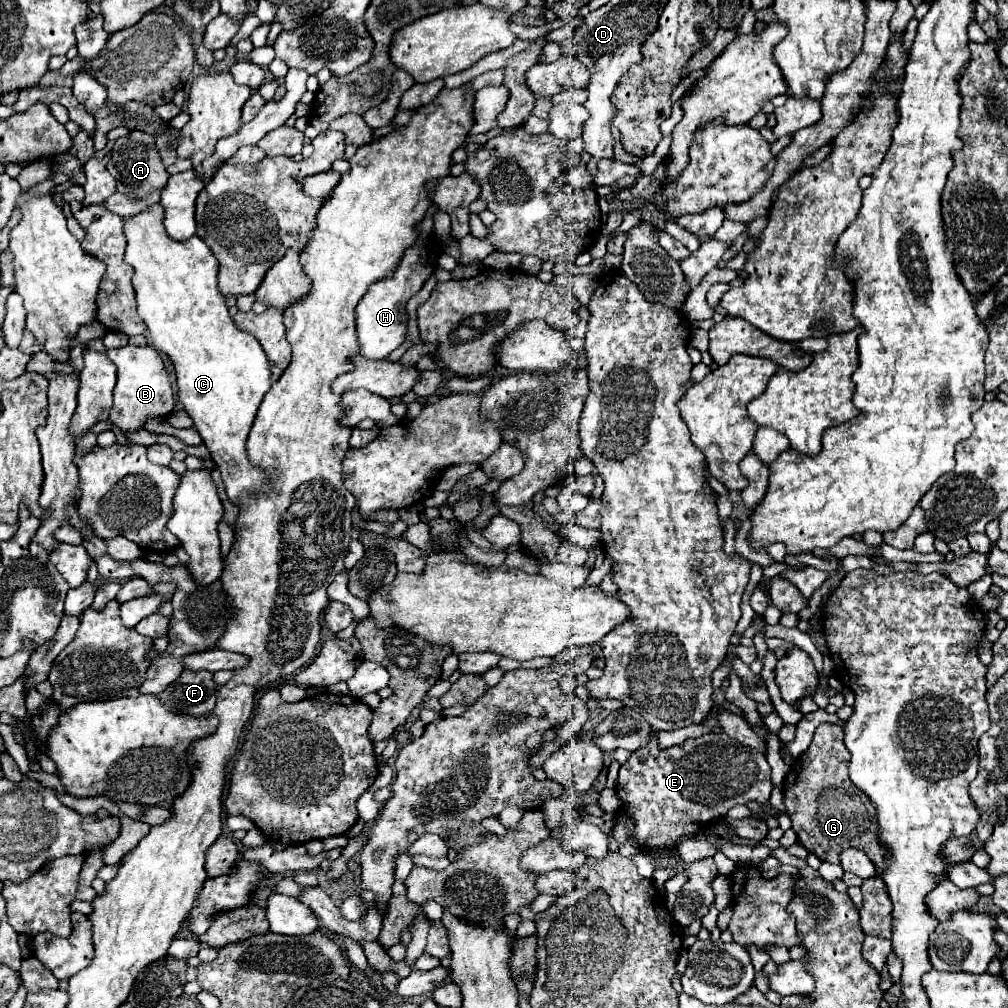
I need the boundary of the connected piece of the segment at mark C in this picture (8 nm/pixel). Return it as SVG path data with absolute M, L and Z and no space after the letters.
M152 204L140 214L132 216L124 224L124 234L128 240L126 248L126 262L134 268L134 290L136 290L136 302L138 302L138 316L144 320L148 328L148 340L150 344L168 354L174 362L176 376L178 376L178 398L184 406L184 410L192 416L194 428L200 432L204 444L208 446L212 460L216 462L216 468L222 474L226 494L232 502L240 506L240 494L244 490L248 492L268 492L268 478L264 472L250 464L246 454L246 438L252 428L252 422L256 418L258 406L264 398L264 394L270 390L270 366L268 358L260 346L260 342L234 326L228 308L224 304L224 296L218 290L218 262L214 254L208 250L208 246L198 238L192 236L184 242L172 240L162 224L164 206Z

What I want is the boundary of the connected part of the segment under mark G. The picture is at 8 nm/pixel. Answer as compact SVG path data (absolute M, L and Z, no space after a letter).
M820 724L814 732L810 748L800 754L784 780L784 804L786 814L792 820L792 830L808 852L820 860L838 864L840 850L858 848L870 856L876 872L882 874L886 868L888 850L878 840L876 808L870 798L858 790L848 776L848 748L844 746L844 730L838 724Z

